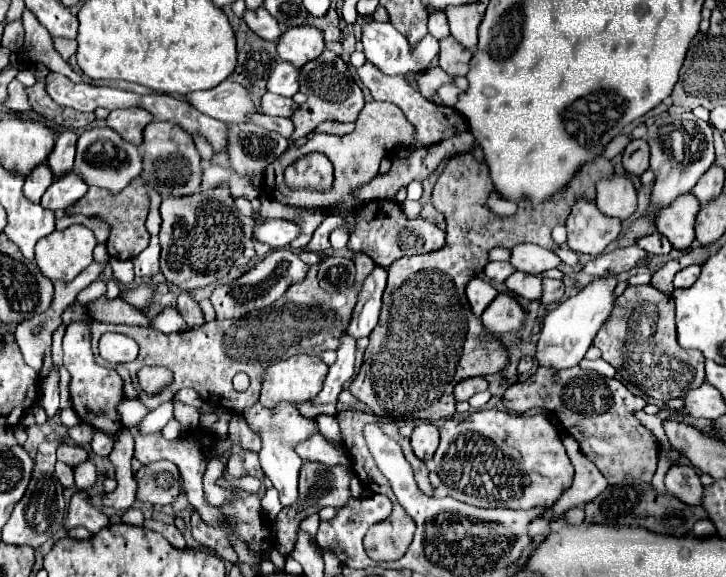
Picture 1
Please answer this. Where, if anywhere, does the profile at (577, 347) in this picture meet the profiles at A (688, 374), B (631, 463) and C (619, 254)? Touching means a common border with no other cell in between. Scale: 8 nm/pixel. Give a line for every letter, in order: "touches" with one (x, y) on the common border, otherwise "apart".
A: touches (604, 321)
B: touches (558, 370)
C: touches (605, 275)

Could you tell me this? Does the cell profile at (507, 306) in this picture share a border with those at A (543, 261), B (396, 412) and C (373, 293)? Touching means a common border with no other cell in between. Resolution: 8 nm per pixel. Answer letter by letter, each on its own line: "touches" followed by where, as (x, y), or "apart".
A: apart
B: touches (484, 326)
C: apart

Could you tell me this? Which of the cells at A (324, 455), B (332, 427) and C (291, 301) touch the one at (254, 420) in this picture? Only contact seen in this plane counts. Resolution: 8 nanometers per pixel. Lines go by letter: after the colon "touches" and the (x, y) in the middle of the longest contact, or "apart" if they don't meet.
A: touches (300, 442)
B: touches (317, 425)
C: touches (245, 407)

